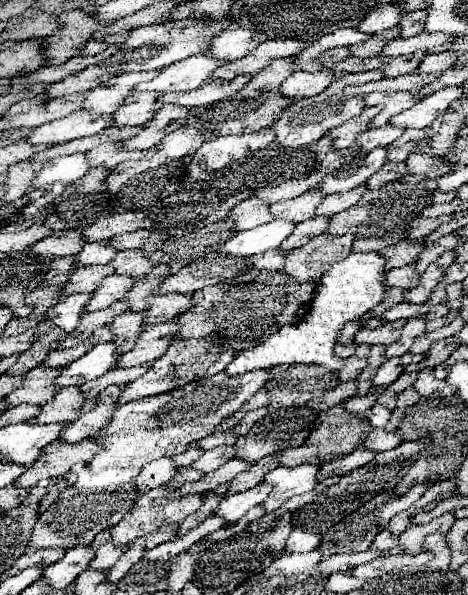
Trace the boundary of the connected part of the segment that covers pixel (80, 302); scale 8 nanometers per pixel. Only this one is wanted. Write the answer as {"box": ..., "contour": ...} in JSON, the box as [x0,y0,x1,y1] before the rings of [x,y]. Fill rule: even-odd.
{"box":[48,293,92,333],"contour":[[[78,293],[78,295],[70,295],[66,301],[60,301],[50,313],[48,319],[54,321],[58,327],[62,327],[66,333],[72,333],[84,313],[84,307],[88,305],[88,301],[92,299],[90,293]]]}

